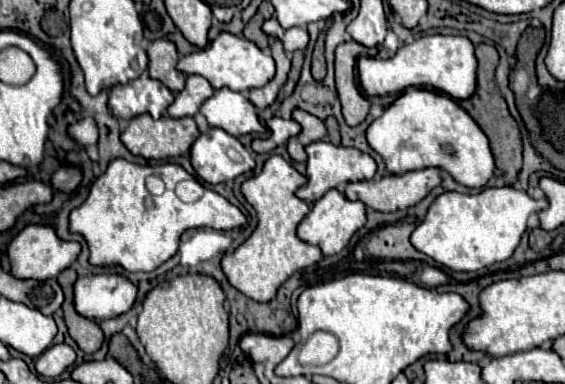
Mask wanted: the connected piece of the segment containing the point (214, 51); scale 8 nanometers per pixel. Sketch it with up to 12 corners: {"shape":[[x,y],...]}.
{"shape":[[220,33],[180,57],[186,75],[238,93],[264,87],[274,59],[246,37]]}

